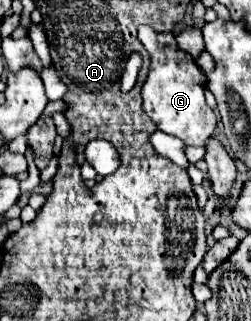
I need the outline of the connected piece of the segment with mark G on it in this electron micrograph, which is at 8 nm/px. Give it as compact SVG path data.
M140 25L138 39L150 53L150 73L142 87L146 115L160 131L182 139L186 145L204 145L216 129L216 115L204 101L206 75L190 55L178 51L172 33L158 33L148 25Z

